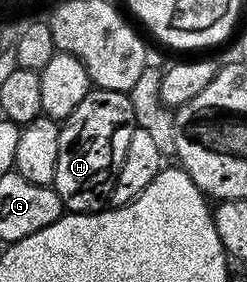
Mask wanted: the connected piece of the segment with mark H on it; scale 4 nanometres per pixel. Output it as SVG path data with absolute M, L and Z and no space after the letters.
M92 88L87 91L85 100L81 100L81 104L73 108L71 115L62 119L59 127L61 145L57 151L57 176L53 188L57 196L61 196L64 211L72 214L94 214L104 209L105 203L110 199L117 172L121 172L121 160L125 160L129 140L133 137L137 125L131 97L130 93L121 90Z

